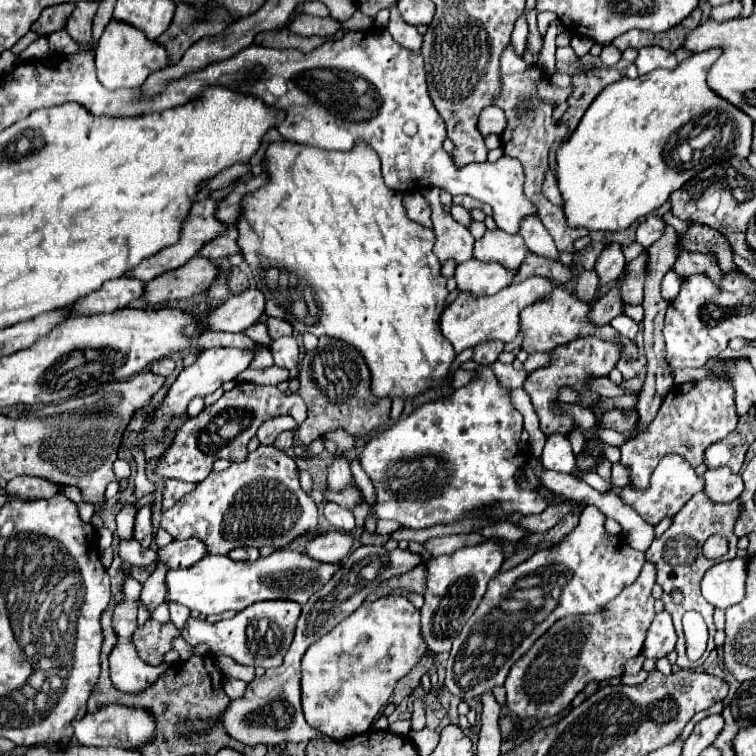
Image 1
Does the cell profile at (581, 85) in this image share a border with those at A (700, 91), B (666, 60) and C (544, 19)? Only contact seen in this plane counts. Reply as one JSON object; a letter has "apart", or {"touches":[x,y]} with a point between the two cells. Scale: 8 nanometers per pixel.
{"A":{"touches":[591,103]},"B":"apart","C":"apart"}

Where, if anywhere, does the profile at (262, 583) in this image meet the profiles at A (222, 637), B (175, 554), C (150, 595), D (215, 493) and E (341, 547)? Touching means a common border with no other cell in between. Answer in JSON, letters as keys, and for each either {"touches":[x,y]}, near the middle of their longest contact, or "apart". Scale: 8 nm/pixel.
{"A":{"touches":[269,600]},"B":{"touches":[190,566]},"C":{"touches":[166,584]},"D":{"touches":[218,554]},"E":{"touches":[320,560]}}

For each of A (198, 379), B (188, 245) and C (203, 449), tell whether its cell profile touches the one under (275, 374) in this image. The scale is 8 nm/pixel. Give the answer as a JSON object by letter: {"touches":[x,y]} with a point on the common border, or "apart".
{"A":{"touches":[241,373]},"B":"apart","C":{"touches":[257,383]}}

